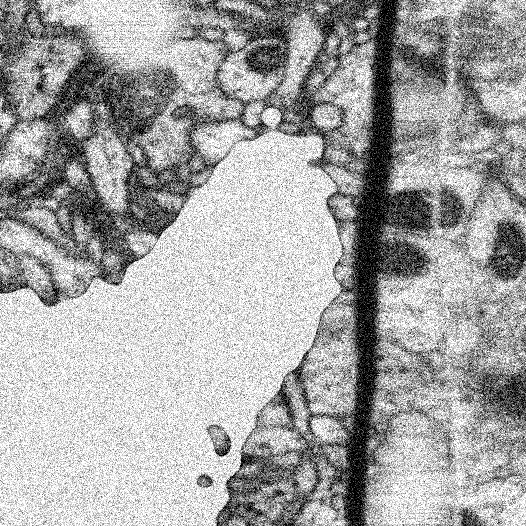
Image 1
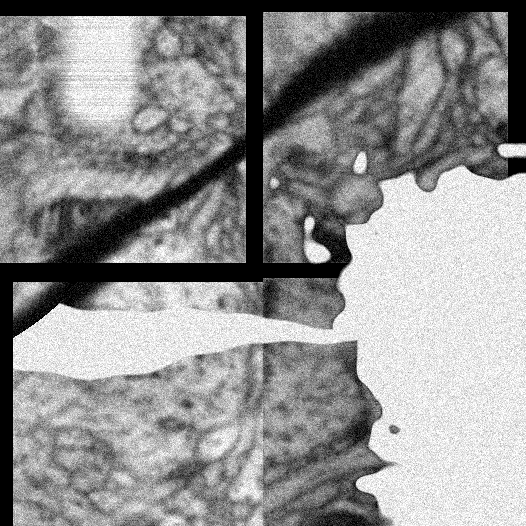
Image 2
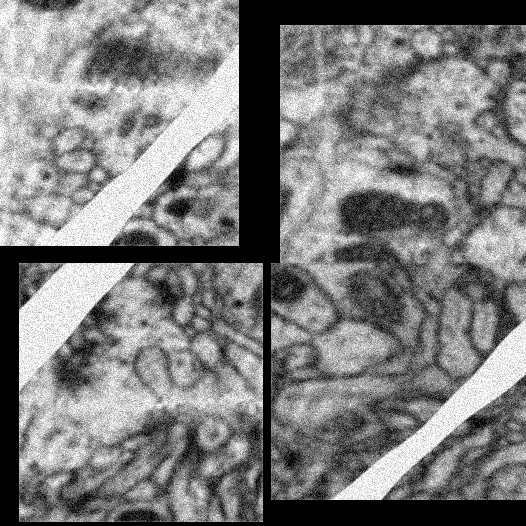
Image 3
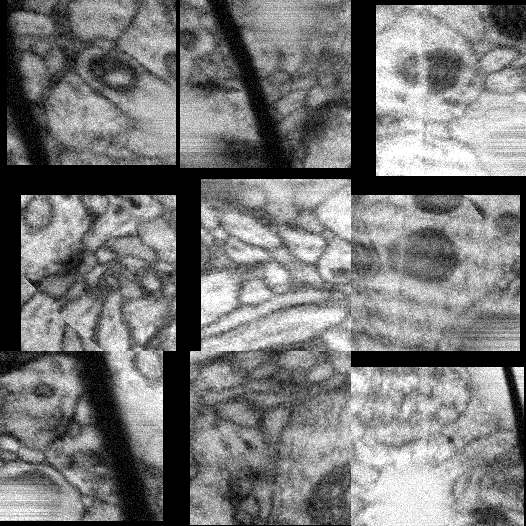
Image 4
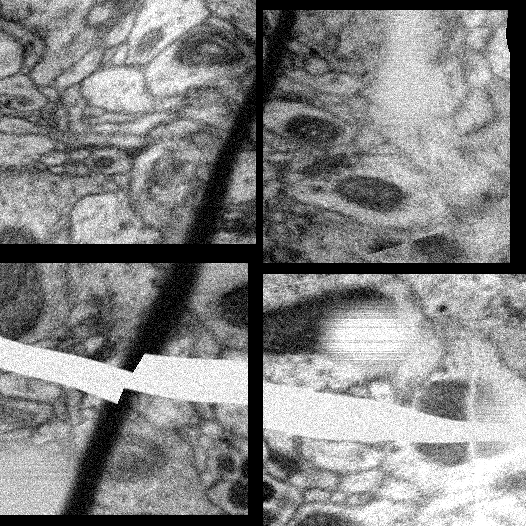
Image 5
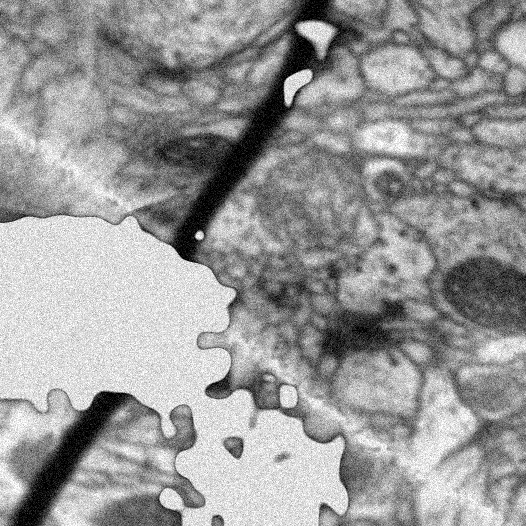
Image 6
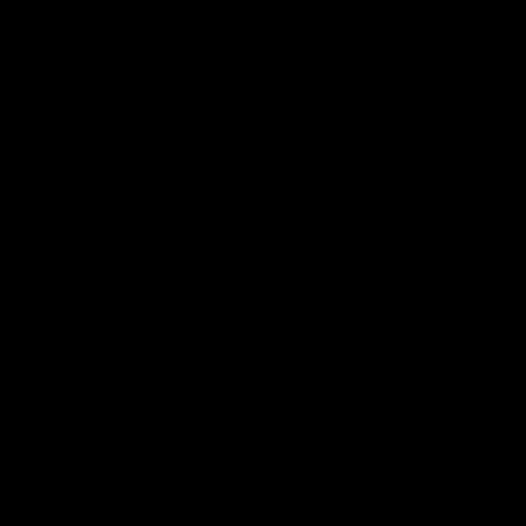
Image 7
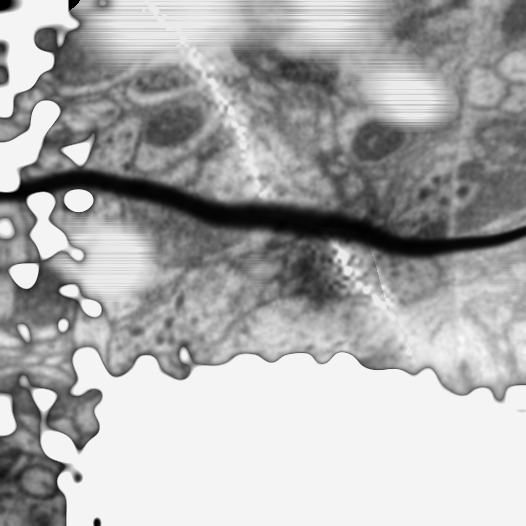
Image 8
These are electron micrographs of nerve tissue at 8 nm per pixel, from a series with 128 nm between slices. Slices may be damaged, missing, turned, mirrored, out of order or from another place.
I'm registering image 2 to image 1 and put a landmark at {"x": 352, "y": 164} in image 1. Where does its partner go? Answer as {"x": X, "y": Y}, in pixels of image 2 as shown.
{"x": 175, "y": 147}

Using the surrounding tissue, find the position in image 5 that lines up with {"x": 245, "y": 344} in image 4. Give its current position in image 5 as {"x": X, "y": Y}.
{"x": 106, "y": 140}

